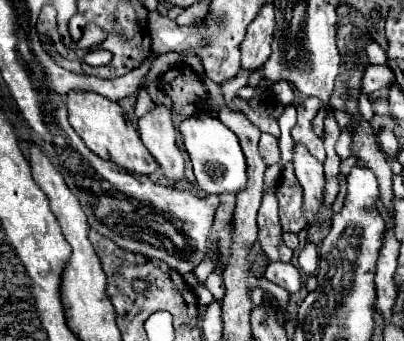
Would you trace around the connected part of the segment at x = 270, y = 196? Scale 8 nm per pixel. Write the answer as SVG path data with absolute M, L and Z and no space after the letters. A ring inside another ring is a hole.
M271 186L263 194L263 202L257 214L259 222L259 244L263 252L269 256L269 260L281 260L281 262L291 262L291 248L285 246L281 240L281 224L277 218L277 196L275 196L275 186Z

